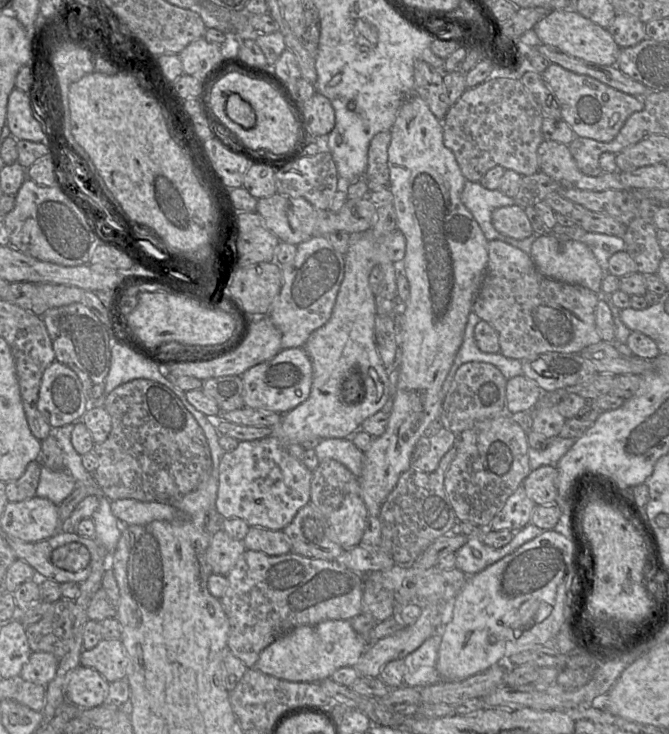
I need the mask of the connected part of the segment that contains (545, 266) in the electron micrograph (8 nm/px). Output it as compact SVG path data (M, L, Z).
M545 233L533 242L530 257L540 273L546 277L577 284L601 294L601 283L604 278L601 267L590 248L576 240L558 241L551 234Z

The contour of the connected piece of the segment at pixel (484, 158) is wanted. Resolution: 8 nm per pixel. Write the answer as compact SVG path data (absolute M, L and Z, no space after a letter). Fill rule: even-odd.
M488 78L473 88L467 88L452 105L442 121L443 141L450 149L466 180L479 182L493 167L502 166L523 176L530 176L539 169L538 147L544 140L542 122L545 116L521 80L509 78Z

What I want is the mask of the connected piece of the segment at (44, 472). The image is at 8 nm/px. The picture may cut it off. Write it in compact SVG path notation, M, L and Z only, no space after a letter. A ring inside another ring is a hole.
M42 466L36 496L59 505L75 489L76 481L66 470L54 471Z

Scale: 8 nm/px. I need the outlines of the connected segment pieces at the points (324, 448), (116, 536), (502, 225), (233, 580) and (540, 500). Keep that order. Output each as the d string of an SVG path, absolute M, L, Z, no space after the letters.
M328 438L314 446L319 463L333 459L342 463L356 477L362 473L364 452L359 450L351 438Z
M100 496L99 506L91 518L95 525L95 536L98 545L107 553L114 553L122 533L122 523L111 512L111 501Z
M516 204L495 209L492 224L499 233L517 240L523 240L534 233L524 208Z
M246 550L226 577L228 587L220 602L230 624L227 648L247 668L254 668L263 649L297 627L327 620L349 621L362 613L364 576L336 560L311 559L293 552L269 556L260 551Z
M544 465L532 470L522 483L527 496L536 505L555 503L557 475L556 467L551 465Z

